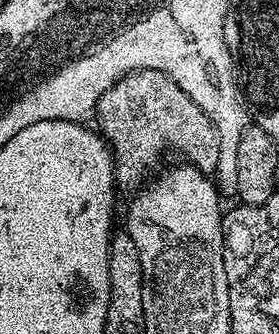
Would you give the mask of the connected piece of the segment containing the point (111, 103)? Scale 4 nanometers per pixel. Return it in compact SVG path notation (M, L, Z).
M144 69L124 74L99 98L93 119L99 122L97 130L111 148L111 157L115 161L115 181L120 188L138 188L144 182L143 174L162 157L163 151L171 150L184 155L182 158L188 164L204 173L214 172L219 160L221 140L217 137L213 121L209 121L207 114L195 104L189 93L185 93L185 89L181 89L181 85L177 85L177 81L173 81L173 77L160 71Z

